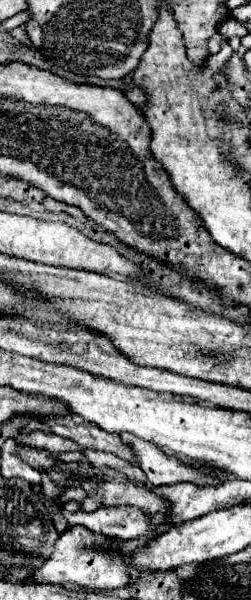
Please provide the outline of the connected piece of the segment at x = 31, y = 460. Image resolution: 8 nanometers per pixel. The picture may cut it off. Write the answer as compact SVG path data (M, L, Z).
M25 446L19 454L21 454L21 458L23 458L29 466L33 466L33 468L37 468L37 470L41 470L41 468L47 470L47 468L55 466L55 460L49 458L49 452L45 452L45 450L35 450L35 448Z

